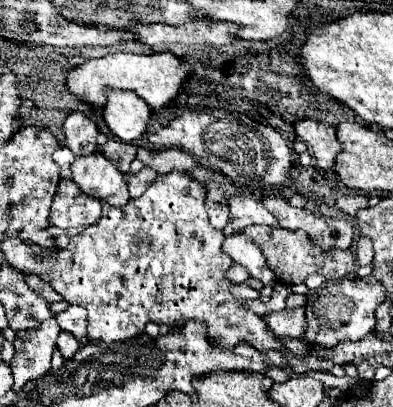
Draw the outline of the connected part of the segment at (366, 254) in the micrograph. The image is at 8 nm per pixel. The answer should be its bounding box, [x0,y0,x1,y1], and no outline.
[356,238,373,266]

